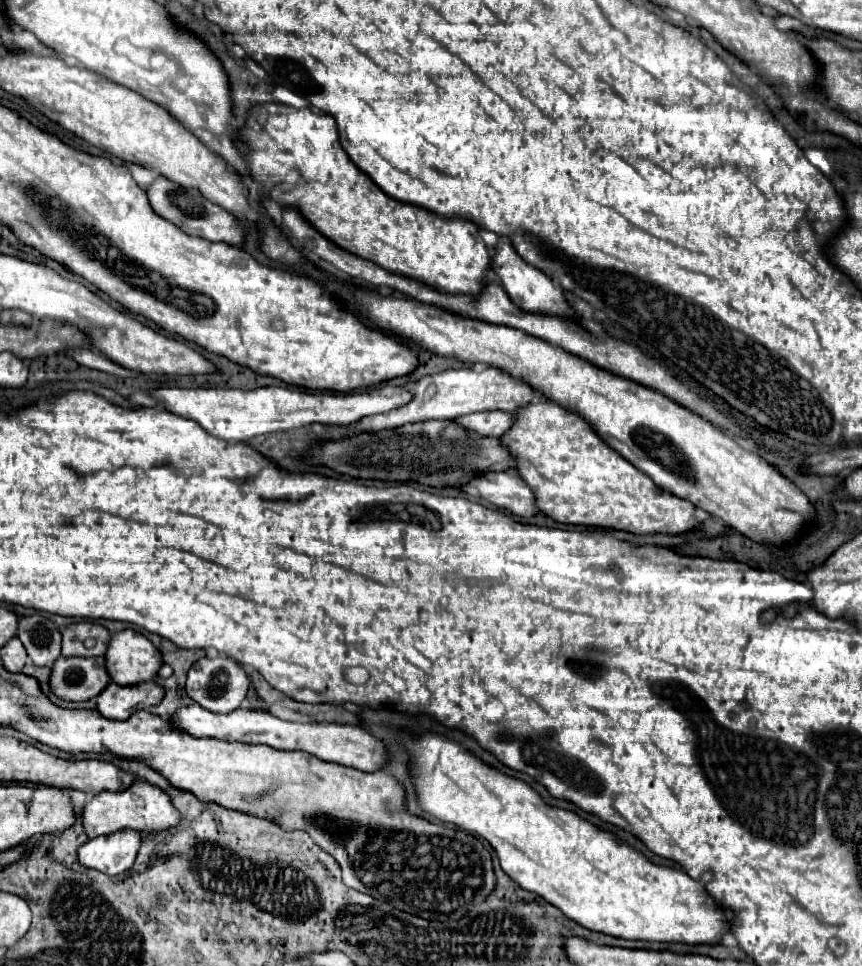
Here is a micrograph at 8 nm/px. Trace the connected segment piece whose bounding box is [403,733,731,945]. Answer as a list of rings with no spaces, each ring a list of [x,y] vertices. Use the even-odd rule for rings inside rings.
[[[427,733],[427,735],[421,735],[417,739],[411,739],[407,735],[405,737],[405,745],[411,753],[411,773],[415,777],[415,787],[417,787],[417,799],[419,799],[419,805],[429,811],[431,815],[439,817],[441,821],[447,821],[447,823],[455,823],[457,827],[465,829],[465,831],[471,831],[471,833],[479,833],[479,837],[487,839],[491,843],[491,847],[495,849],[497,857],[499,857],[499,863],[503,867],[503,871],[515,881],[519,883],[523,889],[527,891],[533,891],[537,895],[541,895],[543,899],[547,899],[547,903],[555,905],[559,911],[563,911],[569,919],[573,919],[575,923],[587,927],[589,931],[597,931],[597,933],[603,933],[603,935],[611,935],[611,937],[621,937],[621,939],[631,939],[631,941],[649,941],[649,943],[687,943],[687,945],[721,945],[725,933],[729,933],[729,923],[731,923],[731,911],[723,909],[721,905],[717,905],[711,897],[707,897],[707,891],[703,887],[703,883],[699,881],[693,881],[691,877],[687,877],[683,871],[675,871],[675,869],[669,869],[669,867],[663,867],[663,865],[653,865],[651,861],[647,861],[641,853],[637,853],[633,847],[629,845],[623,845],[619,843],[611,833],[607,831],[599,831],[597,827],[593,827],[589,821],[583,821],[581,817],[577,817],[575,813],[571,811],[563,811],[563,809],[555,809],[555,807],[547,807],[543,803],[543,799],[523,781],[519,779],[511,779],[503,773],[499,773],[497,769],[485,765],[483,761],[479,761],[477,757],[473,757],[469,751],[465,751],[461,745],[457,745],[455,741],[449,741],[441,735],[435,735],[435,733]]]

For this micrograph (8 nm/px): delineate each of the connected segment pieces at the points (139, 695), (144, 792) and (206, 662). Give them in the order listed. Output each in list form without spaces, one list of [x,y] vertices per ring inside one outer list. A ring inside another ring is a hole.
[[[145,681],[131,687],[109,683],[97,697],[97,711],[107,719],[125,721],[137,707],[149,709],[155,707],[155,703],[159,703],[161,699],[163,685],[159,681]]]
[[[135,781],[127,791],[121,793],[109,793],[103,791],[99,795],[93,797],[93,801],[89,801],[83,809],[83,827],[89,839],[95,839],[99,835],[109,835],[109,833],[117,833],[117,831],[125,831],[125,829],[135,829],[139,832],[161,832],[169,831],[179,827],[181,823],[181,813],[171,805],[169,795],[147,783],[147,781]],[[139,801],[143,801],[143,805],[139,805]]]
[[[217,655],[215,659],[209,659],[209,657],[199,659],[193,665],[193,669],[189,671],[187,685],[185,685],[187,695],[195,703],[199,703],[207,711],[217,711],[217,713],[235,711],[241,705],[241,701],[245,699],[247,689],[249,689],[249,679],[247,679],[245,671],[241,669],[241,665],[237,661],[233,661],[233,659],[225,657],[225,655]]]

